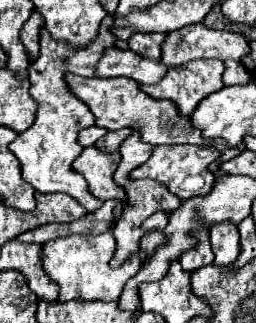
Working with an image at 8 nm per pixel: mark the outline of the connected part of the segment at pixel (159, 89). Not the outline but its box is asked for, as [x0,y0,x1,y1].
[143,60,225,116]

